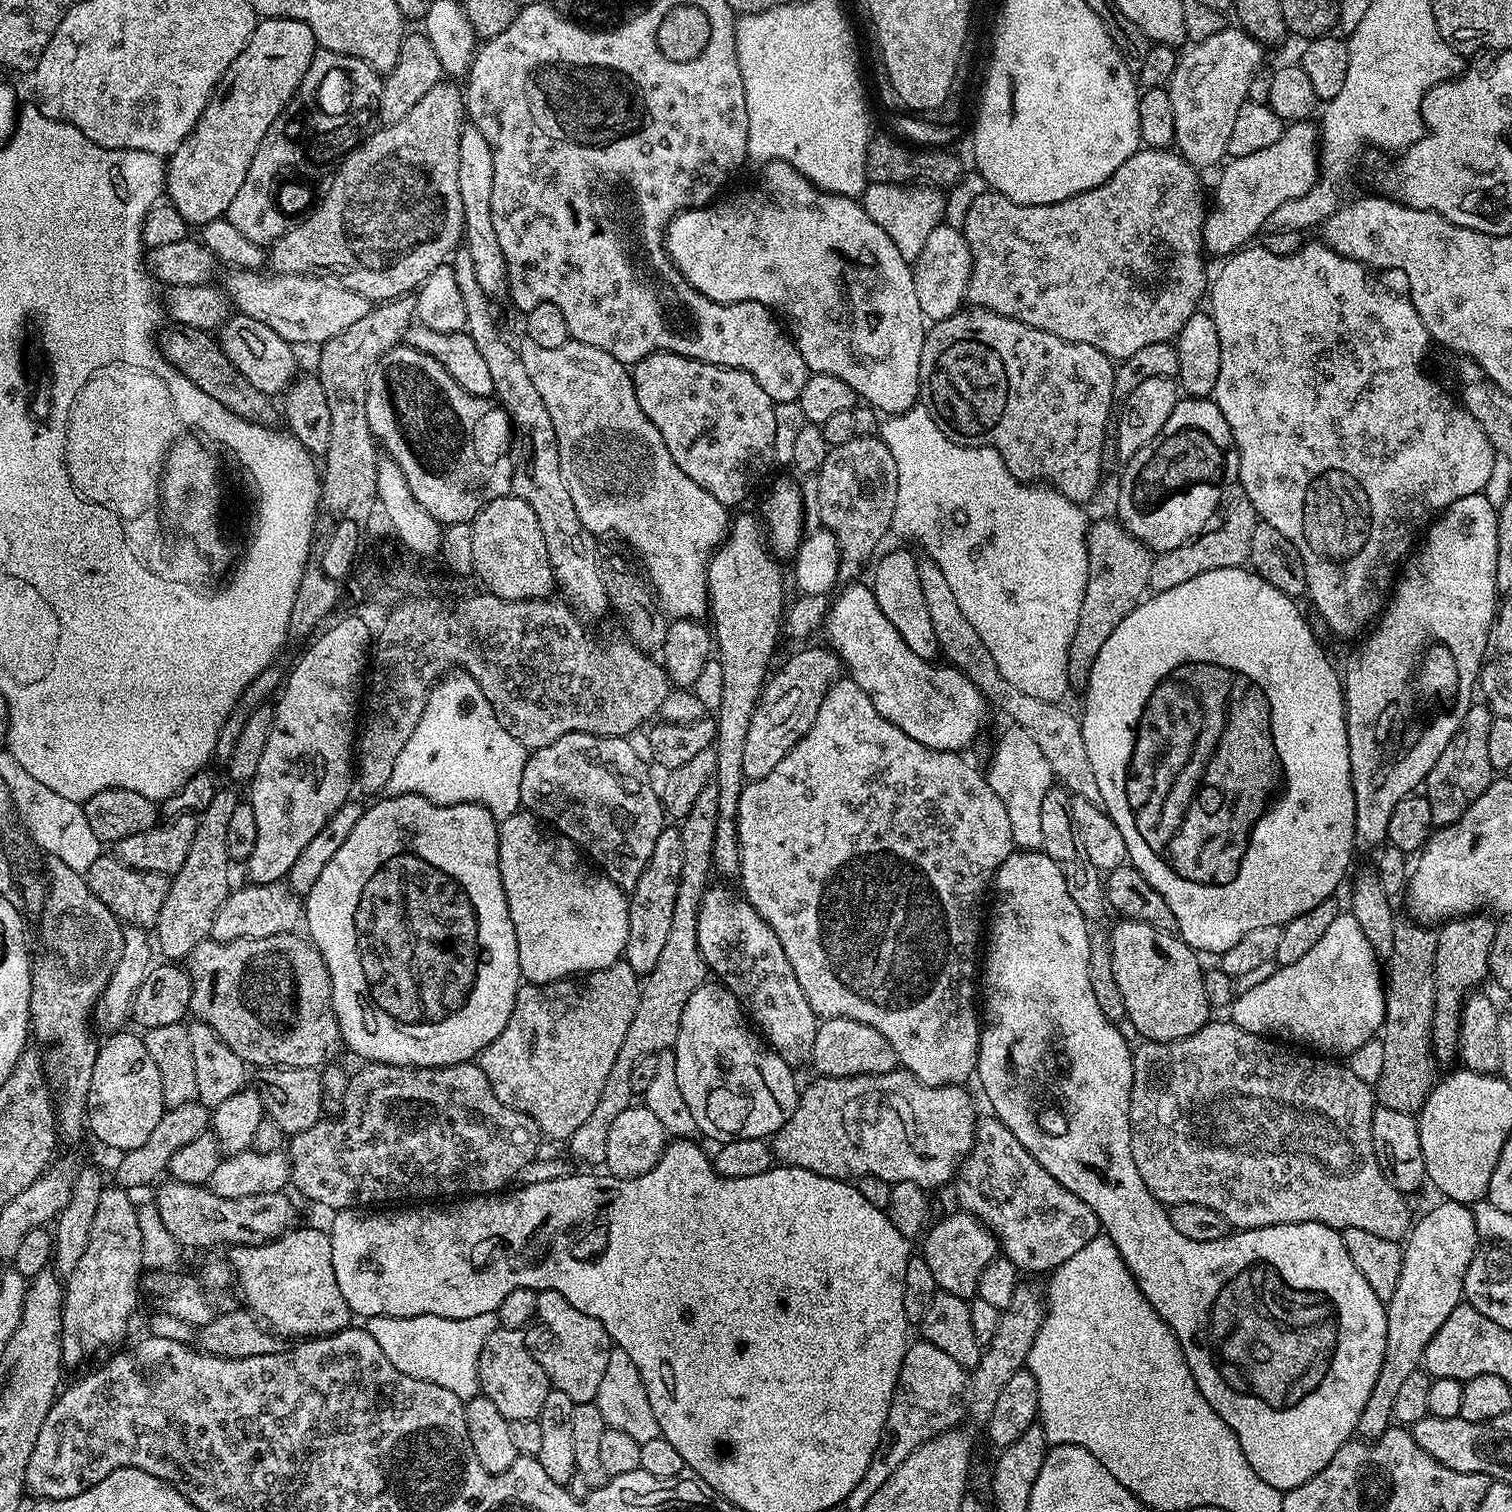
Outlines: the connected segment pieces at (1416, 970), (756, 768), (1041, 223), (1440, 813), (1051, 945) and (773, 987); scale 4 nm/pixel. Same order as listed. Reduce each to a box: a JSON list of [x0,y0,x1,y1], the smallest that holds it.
[[1374,918,1436,1113],[742,647,842,781],[962,147,1210,362],[1422,702,1494,828],[976,850,1388,1493],[698,887,818,1070]]

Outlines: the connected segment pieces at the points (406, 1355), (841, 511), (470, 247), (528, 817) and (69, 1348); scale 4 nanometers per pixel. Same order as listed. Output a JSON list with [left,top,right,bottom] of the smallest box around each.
[[363,1312,498,1402],[814,435,898,581],[458,123,508,300],[498,810,629,984],[60,1186,145,1365]]

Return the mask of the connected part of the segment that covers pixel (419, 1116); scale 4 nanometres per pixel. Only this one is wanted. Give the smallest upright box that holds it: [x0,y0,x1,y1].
[286,1062,542,1210]

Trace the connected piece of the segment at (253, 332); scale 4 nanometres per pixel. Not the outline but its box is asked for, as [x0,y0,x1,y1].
[218,313,297,396]

